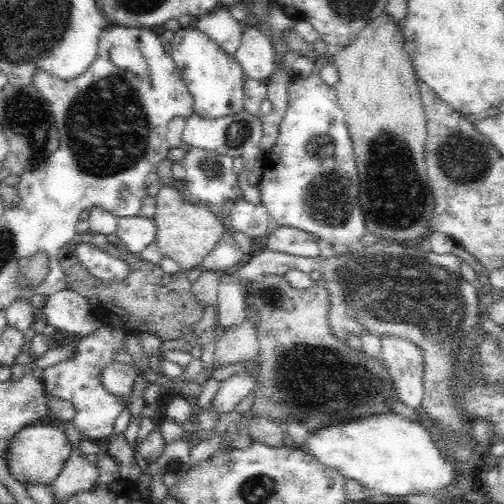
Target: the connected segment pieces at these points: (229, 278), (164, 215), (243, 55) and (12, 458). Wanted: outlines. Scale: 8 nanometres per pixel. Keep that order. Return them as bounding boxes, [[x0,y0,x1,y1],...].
[[216,273,246,332],[152,186,224,271],[235,23,275,82],[5,423,72,485]]

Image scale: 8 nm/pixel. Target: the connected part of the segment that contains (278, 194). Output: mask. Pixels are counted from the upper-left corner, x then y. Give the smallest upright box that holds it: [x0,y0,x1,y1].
[257,75,367,250]

